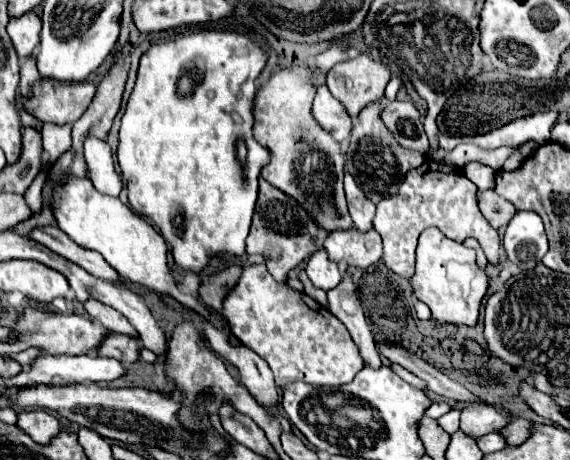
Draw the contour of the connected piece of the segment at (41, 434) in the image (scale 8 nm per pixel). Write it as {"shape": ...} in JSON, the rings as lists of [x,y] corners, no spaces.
{"shape":[[[23,410],[17,414],[17,426],[23,428],[31,438],[35,438],[39,444],[47,444],[57,432],[59,422],[55,416],[43,410]]]}

